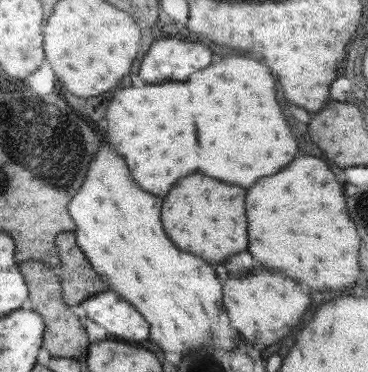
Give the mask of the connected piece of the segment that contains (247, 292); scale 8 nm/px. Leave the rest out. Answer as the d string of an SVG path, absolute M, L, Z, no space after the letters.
M255 266L249 278L227 278L223 282L223 306L231 326L245 342L269 346L287 336L289 330L299 324L301 316L305 314L303 310L309 306L309 294L303 292L293 280Z

